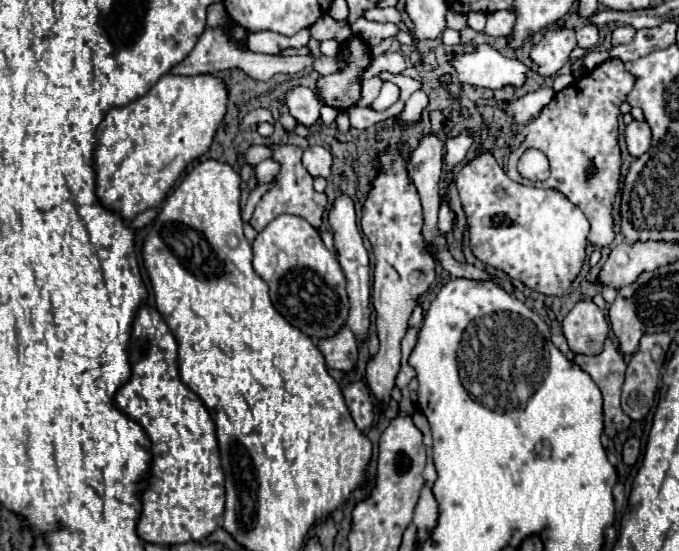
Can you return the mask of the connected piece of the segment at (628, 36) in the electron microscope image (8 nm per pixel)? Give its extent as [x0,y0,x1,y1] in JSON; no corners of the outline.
[612,26,636,46]

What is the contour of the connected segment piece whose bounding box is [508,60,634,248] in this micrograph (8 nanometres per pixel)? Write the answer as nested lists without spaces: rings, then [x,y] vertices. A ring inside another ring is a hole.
[[[606,60],[604,64],[600,64],[598,68],[594,68],[592,72],[584,74],[582,78],[578,78],[572,86],[556,92],[556,96],[552,98],[552,102],[548,106],[542,108],[540,116],[536,120],[532,120],[526,128],[524,128],[524,142],[522,146],[510,156],[508,160],[508,176],[520,184],[526,186],[536,186],[536,188],[554,188],[558,192],[562,192],[572,204],[576,204],[584,216],[590,222],[590,234],[588,234],[588,242],[596,248],[608,246],[614,240],[614,228],[612,228],[612,204],[618,192],[618,178],[620,178],[620,146],[618,146],[618,114],[620,114],[620,102],[626,100],[626,94],[632,90],[632,74],[624,68],[624,64],[620,60]],[[528,150],[540,150],[548,156],[550,160],[550,176],[544,182],[532,182],[520,176],[516,162],[518,158]],[[594,162],[598,172],[592,178],[586,178],[586,168],[588,164]]]

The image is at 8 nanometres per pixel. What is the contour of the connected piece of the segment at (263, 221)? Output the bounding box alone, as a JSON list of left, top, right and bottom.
[250,144,328,232]

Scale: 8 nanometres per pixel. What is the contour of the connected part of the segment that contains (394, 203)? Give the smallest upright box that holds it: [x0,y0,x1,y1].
[360,154,434,406]

